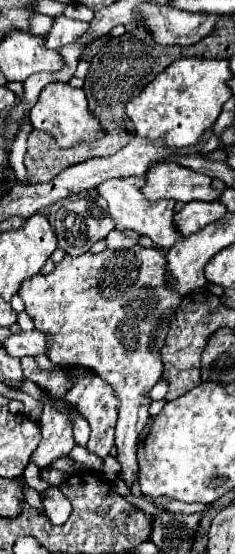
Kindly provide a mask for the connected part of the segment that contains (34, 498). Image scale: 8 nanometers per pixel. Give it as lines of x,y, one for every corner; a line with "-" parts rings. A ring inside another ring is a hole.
26,483
22,485
22,490
25,495
25,500
29,503
29,505
41,510
41,512
44,512
39,492
28,486

